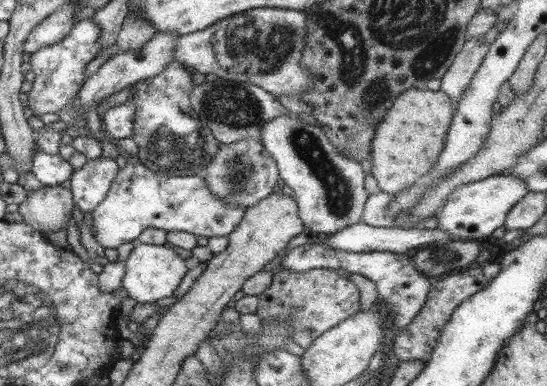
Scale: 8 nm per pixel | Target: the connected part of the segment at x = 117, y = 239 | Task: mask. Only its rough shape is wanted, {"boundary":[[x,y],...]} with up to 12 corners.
{"boundary":[[133,156],[92,213],[120,250],[148,228],[227,237],[246,208]]}

